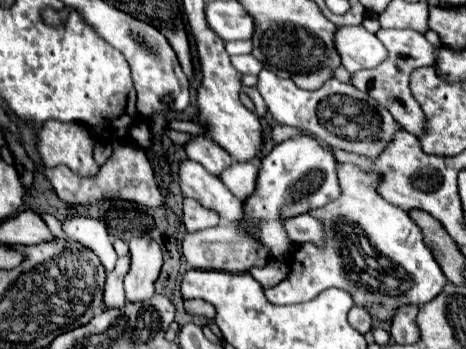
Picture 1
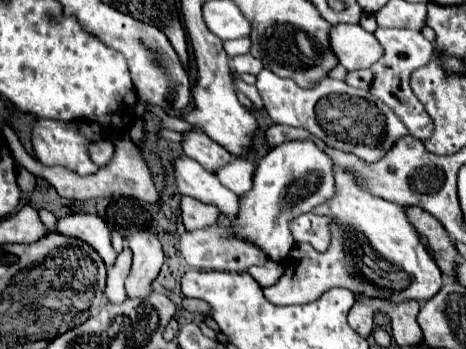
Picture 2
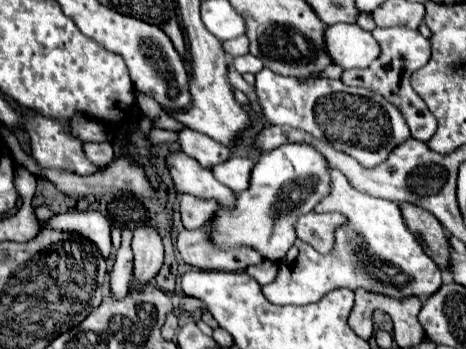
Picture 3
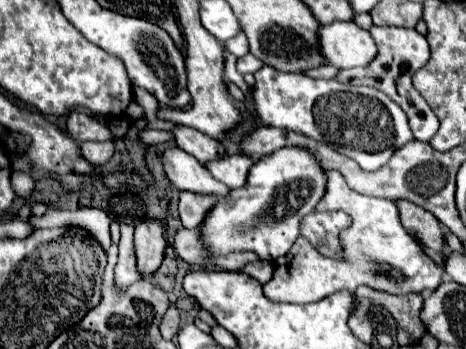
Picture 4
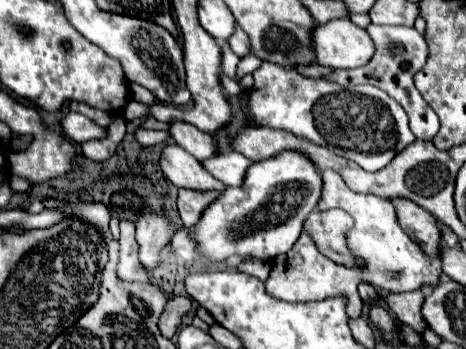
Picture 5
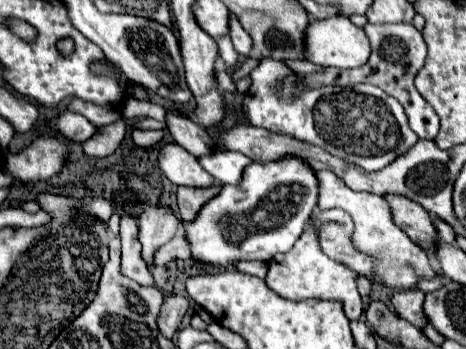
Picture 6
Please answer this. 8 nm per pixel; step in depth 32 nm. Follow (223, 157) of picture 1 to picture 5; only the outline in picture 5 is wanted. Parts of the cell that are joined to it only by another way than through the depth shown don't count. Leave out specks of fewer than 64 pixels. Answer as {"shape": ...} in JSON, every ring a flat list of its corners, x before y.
{"shape":[[172,122,170,128,172,138,176,140,178,146,182,146,186,152,190,152,194,158,198,158,200,162,206,158,212,158,218,154,218,144,216,140,206,134,200,132,196,126,186,124,186,122]]}

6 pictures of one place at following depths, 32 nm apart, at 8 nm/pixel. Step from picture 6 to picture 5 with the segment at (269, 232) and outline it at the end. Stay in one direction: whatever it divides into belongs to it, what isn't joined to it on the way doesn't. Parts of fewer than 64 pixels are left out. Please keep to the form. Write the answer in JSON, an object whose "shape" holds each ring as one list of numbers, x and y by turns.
{"shape":[[284,150,262,162,254,162,248,168,246,180,238,188,226,188,226,192,214,200,200,222,192,228,198,244,198,254,212,262,226,262,230,256,252,256,264,262,286,254,298,236,302,224,320,200,322,176,314,162,298,150]]}

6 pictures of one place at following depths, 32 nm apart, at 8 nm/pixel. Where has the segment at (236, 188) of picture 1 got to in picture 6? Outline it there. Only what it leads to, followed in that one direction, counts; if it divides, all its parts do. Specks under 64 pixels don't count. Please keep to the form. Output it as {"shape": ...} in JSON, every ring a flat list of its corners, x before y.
{"shape":[[216,150,214,154,198,158,198,160,200,160,202,168,206,172,210,172,222,184,238,184,242,180,244,168,250,164,248,156,244,156,240,152,230,152,230,150,226,150,226,152]]}

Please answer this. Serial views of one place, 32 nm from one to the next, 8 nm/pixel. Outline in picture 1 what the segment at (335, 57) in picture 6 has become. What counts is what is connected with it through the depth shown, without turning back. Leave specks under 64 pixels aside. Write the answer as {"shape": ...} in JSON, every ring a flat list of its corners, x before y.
{"shape":[[344,26,336,30,336,48,342,56,344,68,354,74,364,68,376,68,376,64,382,64,386,60,386,48,384,44,370,32,364,30,364,26]]}

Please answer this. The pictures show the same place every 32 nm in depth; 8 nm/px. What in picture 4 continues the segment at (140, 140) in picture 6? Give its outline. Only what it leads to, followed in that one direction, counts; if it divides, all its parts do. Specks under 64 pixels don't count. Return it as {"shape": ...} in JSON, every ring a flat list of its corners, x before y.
{"shape":[[144,130,140,132,140,138,144,144,166,144,174,140,172,132,164,132,164,130]]}

